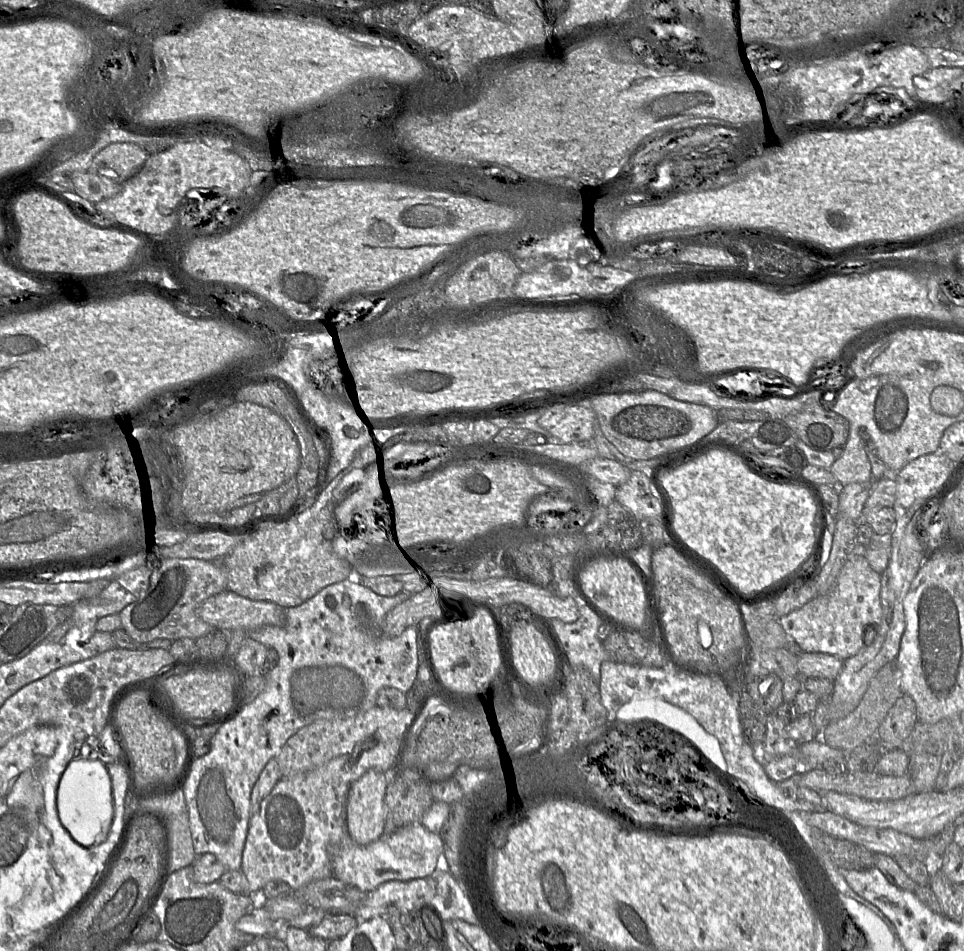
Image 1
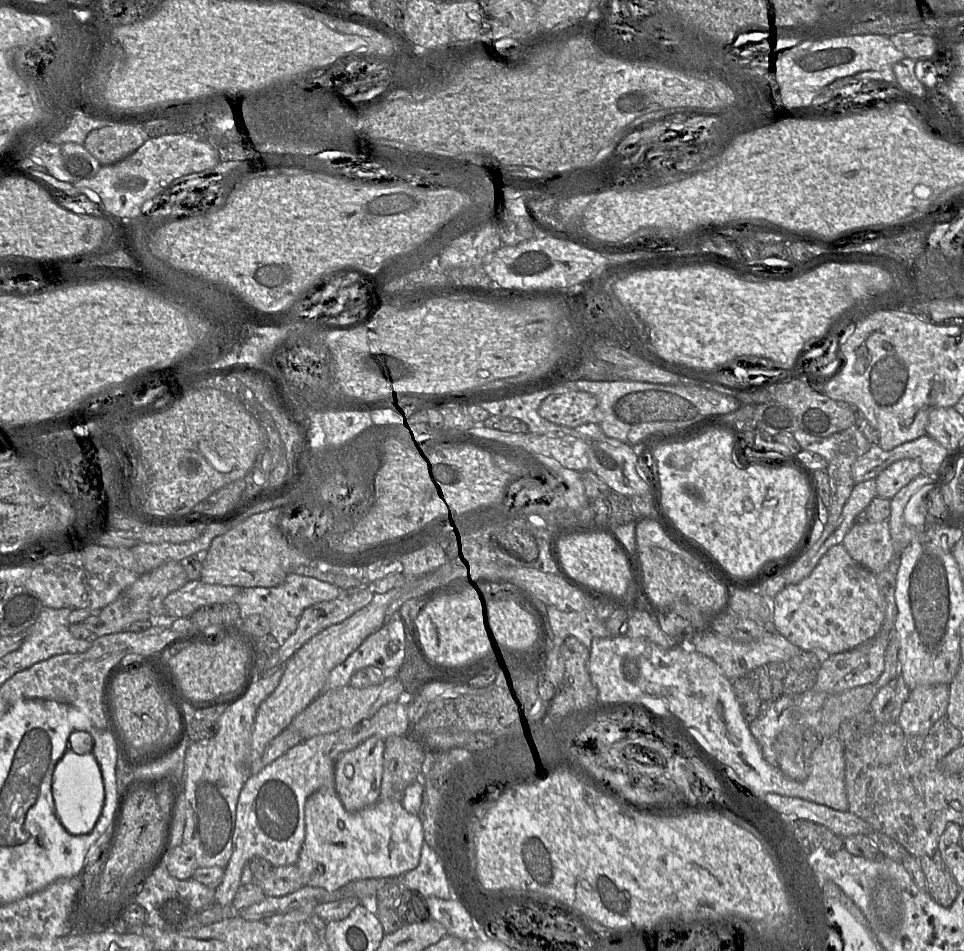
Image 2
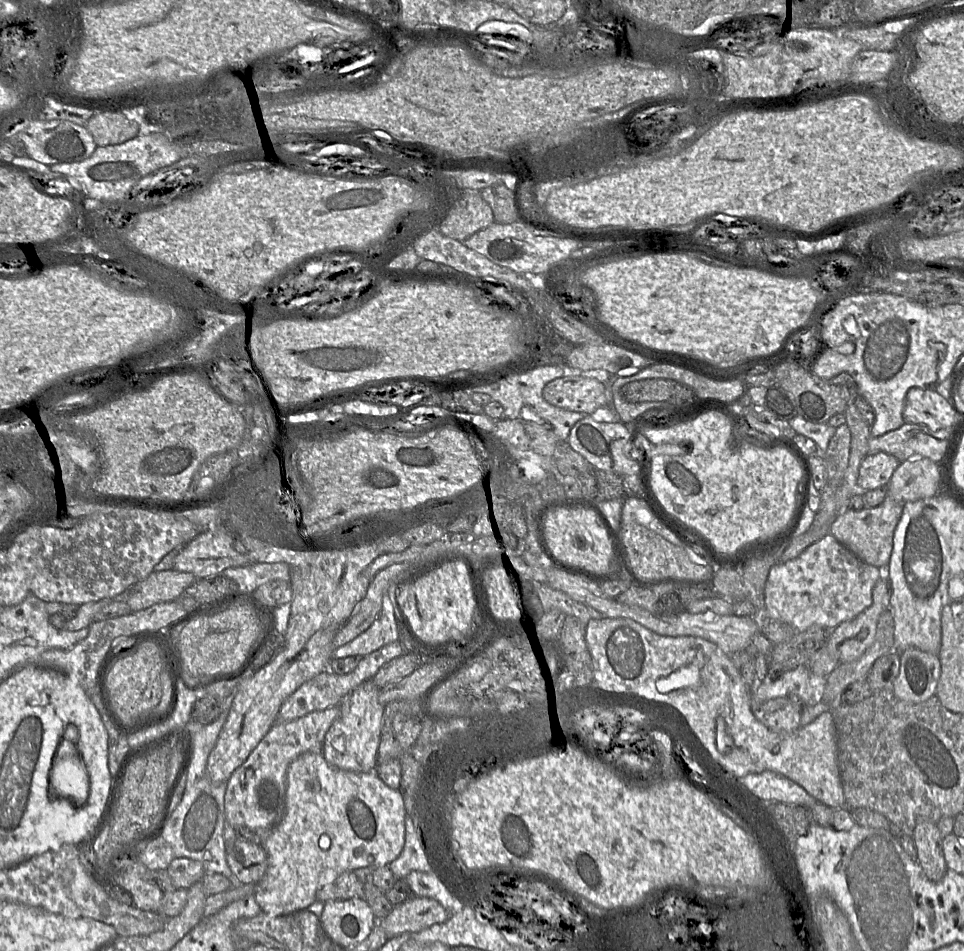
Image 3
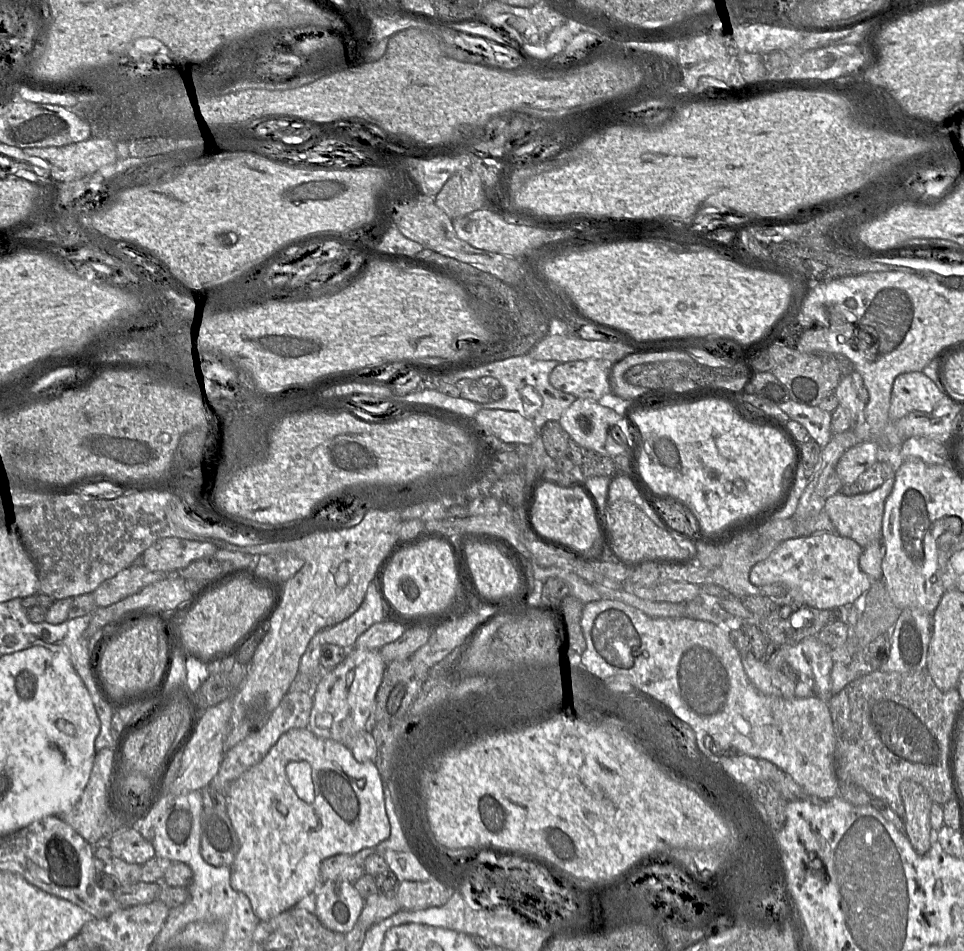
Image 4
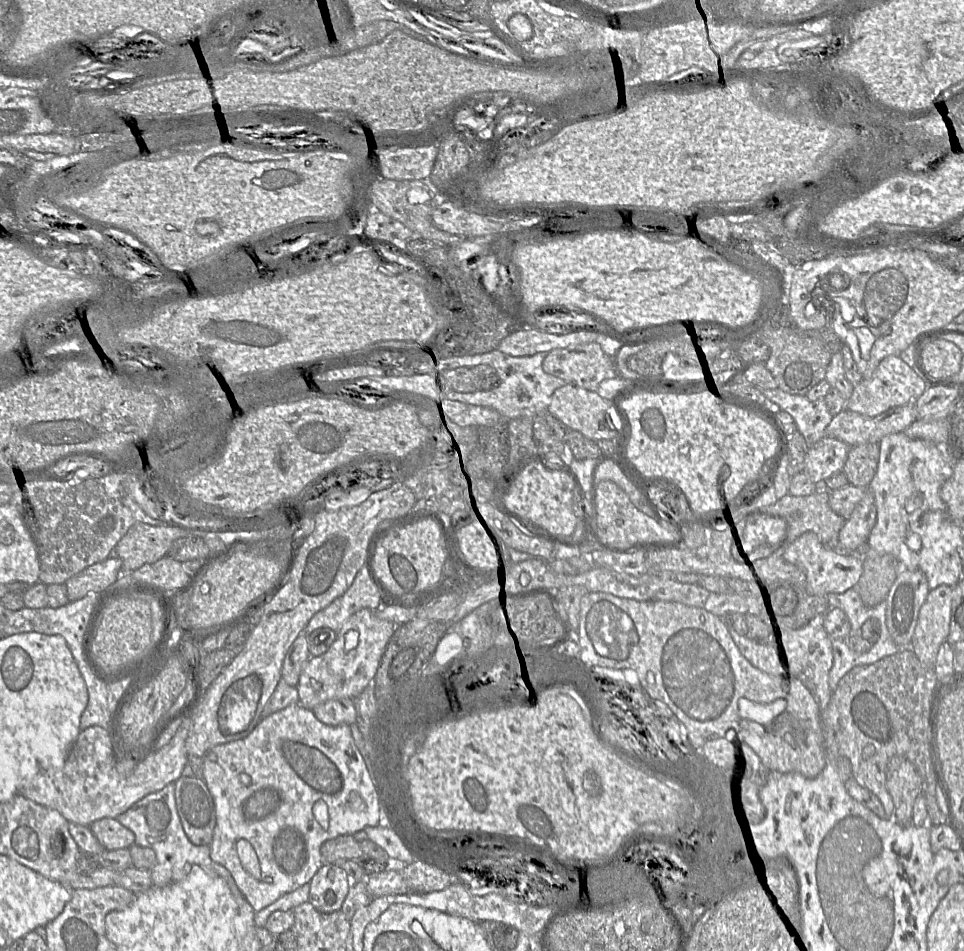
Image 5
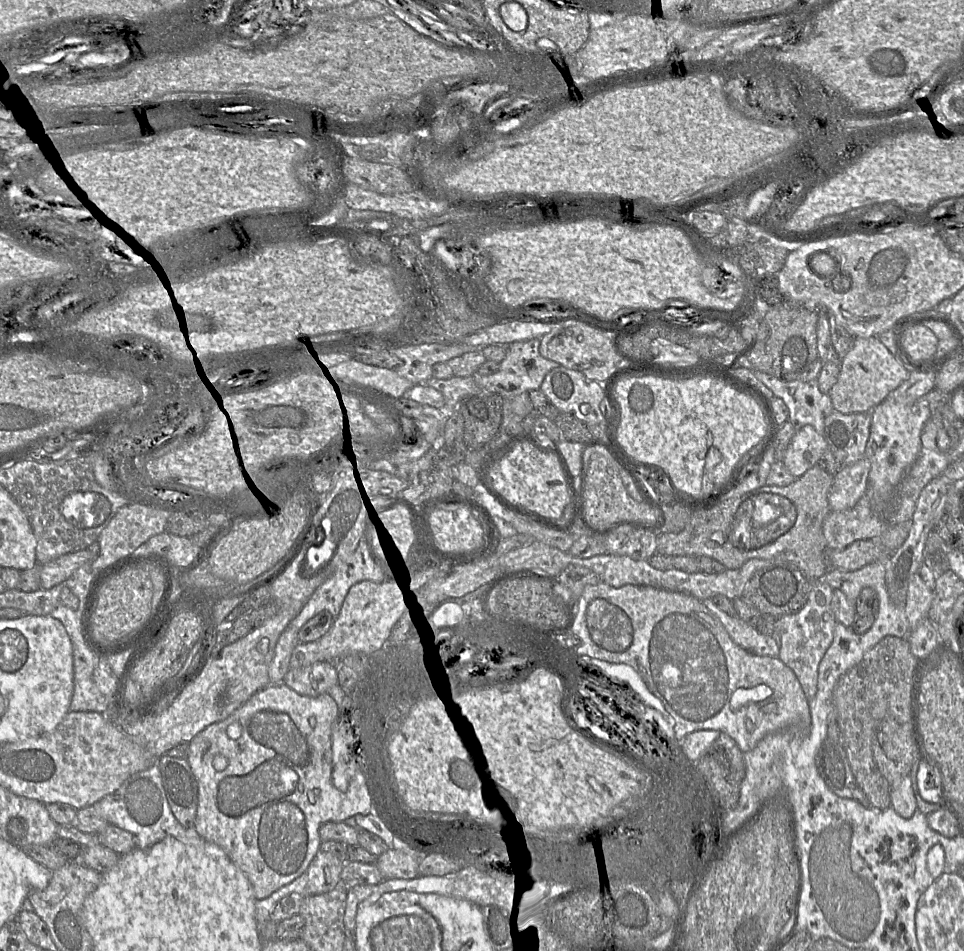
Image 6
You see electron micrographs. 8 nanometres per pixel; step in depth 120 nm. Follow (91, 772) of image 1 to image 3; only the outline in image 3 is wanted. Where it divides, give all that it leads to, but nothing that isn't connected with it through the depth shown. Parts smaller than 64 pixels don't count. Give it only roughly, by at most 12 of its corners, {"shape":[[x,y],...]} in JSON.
{"shape":[[77,754],[58,757],[52,793],[77,807],[86,804],[90,780]]}

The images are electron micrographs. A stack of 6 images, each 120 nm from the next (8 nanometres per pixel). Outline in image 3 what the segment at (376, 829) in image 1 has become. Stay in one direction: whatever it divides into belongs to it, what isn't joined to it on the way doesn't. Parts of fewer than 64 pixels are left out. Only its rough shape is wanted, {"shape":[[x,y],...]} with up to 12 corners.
{"shape":[[369,679],[341,700],[322,754],[375,770],[385,707]]}

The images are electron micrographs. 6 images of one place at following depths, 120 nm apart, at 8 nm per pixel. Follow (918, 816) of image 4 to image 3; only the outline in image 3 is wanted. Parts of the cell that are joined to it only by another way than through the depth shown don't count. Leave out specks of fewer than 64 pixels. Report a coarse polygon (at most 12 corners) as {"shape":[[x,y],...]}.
{"shape":[[917,823],[912,839],[931,881],[948,867],[937,825]]}

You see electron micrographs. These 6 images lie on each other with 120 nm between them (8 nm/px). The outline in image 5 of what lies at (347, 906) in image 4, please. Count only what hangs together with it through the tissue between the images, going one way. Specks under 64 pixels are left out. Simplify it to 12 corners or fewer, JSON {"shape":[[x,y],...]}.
{"shape":[[324,863],[309,885],[310,903],[322,913],[341,910],[351,880]]}

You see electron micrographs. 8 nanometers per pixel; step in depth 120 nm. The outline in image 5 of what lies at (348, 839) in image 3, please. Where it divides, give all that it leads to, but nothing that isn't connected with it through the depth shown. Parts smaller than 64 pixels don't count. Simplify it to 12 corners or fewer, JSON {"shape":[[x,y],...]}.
{"shape":[[300,703],[212,747],[211,858],[255,912],[379,825],[349,725]]}

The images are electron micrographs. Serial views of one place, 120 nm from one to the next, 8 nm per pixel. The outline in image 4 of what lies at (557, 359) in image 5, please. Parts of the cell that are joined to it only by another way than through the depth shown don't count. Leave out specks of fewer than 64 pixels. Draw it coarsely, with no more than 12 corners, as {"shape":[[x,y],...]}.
{"shape":[[607,360],[559,363],[551,385],[598,401],[612,392]]}

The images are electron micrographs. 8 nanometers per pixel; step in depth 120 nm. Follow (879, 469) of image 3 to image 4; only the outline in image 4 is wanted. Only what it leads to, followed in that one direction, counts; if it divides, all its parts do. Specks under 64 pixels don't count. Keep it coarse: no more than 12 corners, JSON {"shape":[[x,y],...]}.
{"shape":[[878,445],[848,449],[836,465],[844,484],[856,483],[878,461]]}

